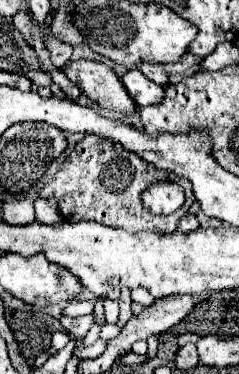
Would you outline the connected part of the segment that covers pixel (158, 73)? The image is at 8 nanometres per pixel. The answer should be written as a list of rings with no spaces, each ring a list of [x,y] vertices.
[[[142,64],[140,70],[142,70],[142,74],[144,74],[148,80],[152,80],[152,82],[164,86],[164,88],[170,84],[170,82],[168,82],[168,74],[164,72],[164,68],[162,68],[160,64]]]

